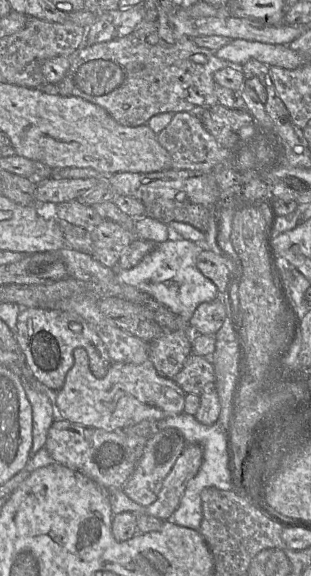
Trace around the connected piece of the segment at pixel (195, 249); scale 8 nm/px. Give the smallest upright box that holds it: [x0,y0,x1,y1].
[117,240,218,321]

